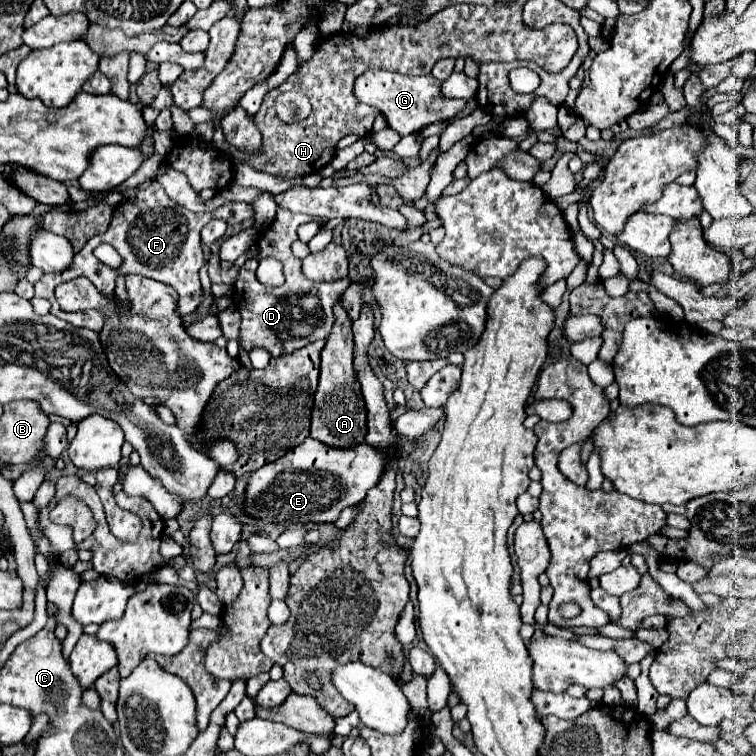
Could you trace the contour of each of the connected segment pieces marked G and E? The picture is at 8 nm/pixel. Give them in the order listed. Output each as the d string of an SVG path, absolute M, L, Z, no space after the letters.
M365 71L355 81L355 97L383 113L387 127L397 131L401 137L411 135L413 131L421 131L431 123L453 119L465 107L465 101L445 99L441 95L441 81L433 79L433 75L409 77L391 71Z
M307 437L301 445L289 449L277 461L267 463L265 467L261 467L249 475L243 511L245 511L245 515L249 515L257 521L277 523L277 525L285 525L285 523L333 523L339 517L341 509L353 507L355 503L359 503L359 499L363 499L367 495L367 491L371 487L377 485L377 479L381 477L385 463L387 463L385 455L379 451L373 451L367 443L361 443L353 449L343 451L343 449L327 447L321 441Z

